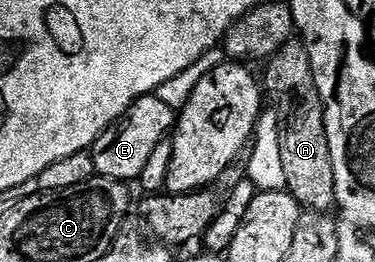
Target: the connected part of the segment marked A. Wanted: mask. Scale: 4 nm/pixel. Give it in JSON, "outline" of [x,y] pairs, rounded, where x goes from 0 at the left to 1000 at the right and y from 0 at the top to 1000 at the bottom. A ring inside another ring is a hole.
{"outline":[[[776,149],[765,172],[747,179],[736,214],[707,237],[704,263],[709,263],[704,355],[744,447],[744,584],[763,683],[763,721],[792,760],[808,802],[867,817],[880,805],[880,794],[888,802],[896,782],[891,748],[896,668],[885,653],[885,576],[875,561],[864,393],[853,378],[853,347],[843,332],[843,302],[832,286],[832,240],[821,225],[821,195],[803,153]]]}

